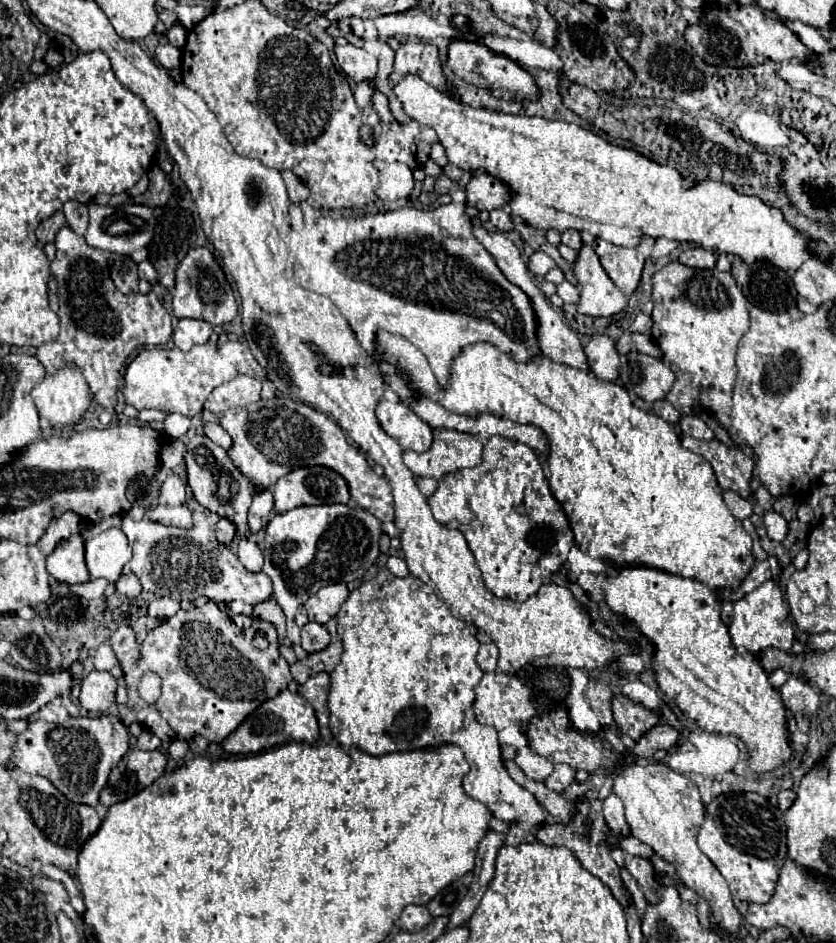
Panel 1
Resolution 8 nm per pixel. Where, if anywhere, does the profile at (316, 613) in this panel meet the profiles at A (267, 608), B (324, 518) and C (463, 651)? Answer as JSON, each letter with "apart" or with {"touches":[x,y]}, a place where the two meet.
{"A":"apart","B":{"touches":[321,588]},"C":{"touches":[341,604]}}

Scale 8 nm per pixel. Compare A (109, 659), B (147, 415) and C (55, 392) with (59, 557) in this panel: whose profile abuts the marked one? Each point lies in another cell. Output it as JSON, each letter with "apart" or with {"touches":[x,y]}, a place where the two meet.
{"A":"apart","B":"apart","C":"apart"}

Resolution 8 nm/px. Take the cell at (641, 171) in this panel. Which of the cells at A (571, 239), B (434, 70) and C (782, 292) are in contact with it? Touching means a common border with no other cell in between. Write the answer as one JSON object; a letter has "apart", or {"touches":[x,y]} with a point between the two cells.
{"A":{"touches":[570,228]},"B":{"touches":[424,82]},"C":{"touches":[762,261]}}

